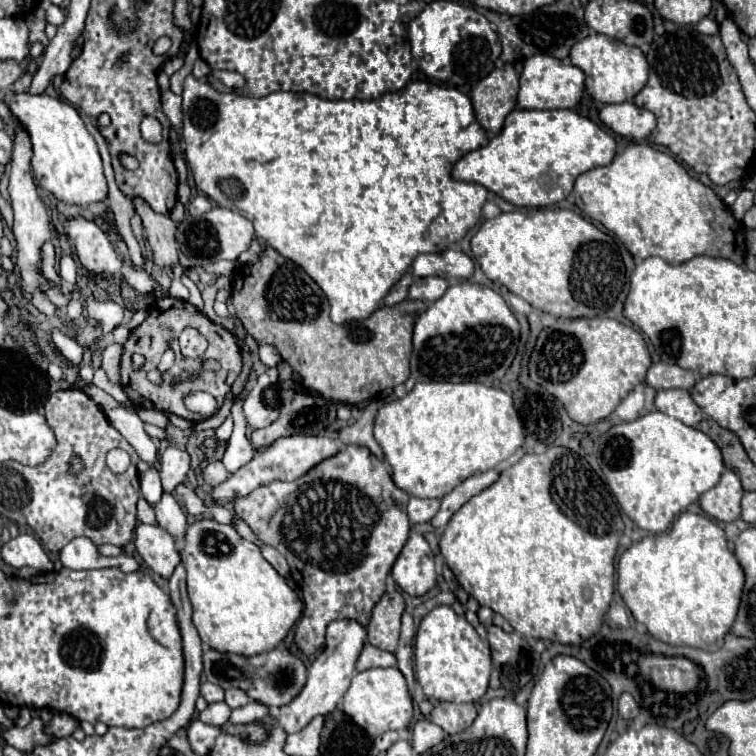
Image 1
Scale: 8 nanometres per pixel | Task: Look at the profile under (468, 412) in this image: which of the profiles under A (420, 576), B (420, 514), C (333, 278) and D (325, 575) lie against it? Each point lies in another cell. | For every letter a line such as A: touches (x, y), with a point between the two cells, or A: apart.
A: apart
B: touches (425, 497)
C: apart
D: touches (394, 481)

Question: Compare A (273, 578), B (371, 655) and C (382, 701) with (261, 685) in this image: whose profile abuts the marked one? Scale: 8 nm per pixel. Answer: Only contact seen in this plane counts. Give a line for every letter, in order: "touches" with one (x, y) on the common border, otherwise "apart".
A: touches (240, 654)
B: apart
C: apart

